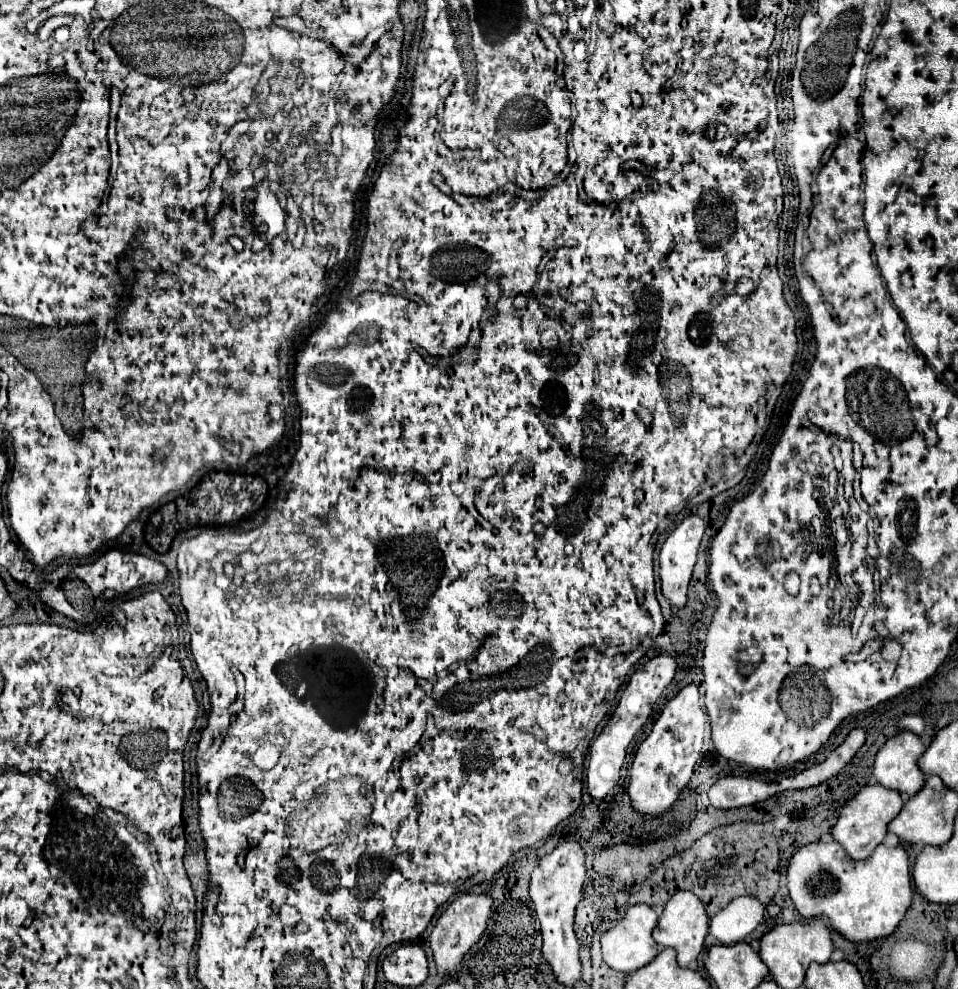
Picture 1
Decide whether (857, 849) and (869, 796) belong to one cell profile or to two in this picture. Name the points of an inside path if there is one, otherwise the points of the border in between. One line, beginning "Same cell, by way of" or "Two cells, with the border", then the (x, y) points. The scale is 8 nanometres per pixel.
Same cell, by way of (868, 819)

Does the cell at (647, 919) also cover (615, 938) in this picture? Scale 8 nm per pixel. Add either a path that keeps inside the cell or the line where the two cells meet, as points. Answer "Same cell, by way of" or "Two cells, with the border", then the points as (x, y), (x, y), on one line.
Same cell, by way of (634, 931)

